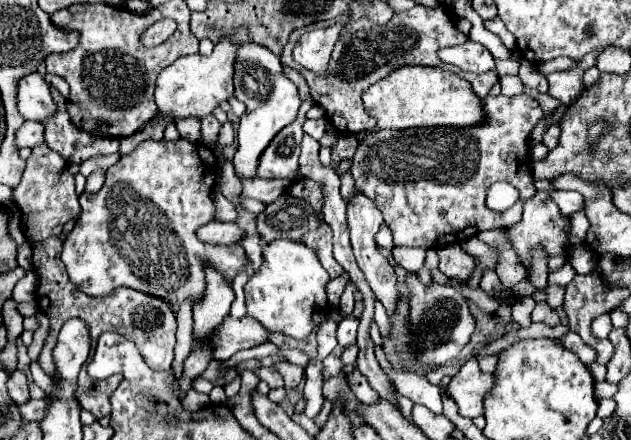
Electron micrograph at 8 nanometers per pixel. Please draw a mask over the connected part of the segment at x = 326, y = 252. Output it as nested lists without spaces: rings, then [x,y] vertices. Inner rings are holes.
[[[320,222],[320,226],[314,232],[306,232],[300,238],[300,242],[318,254],[320,264],[330,272],[332,280],[344,272],[344,268],[332,256],[332,230],[326,222]]]

